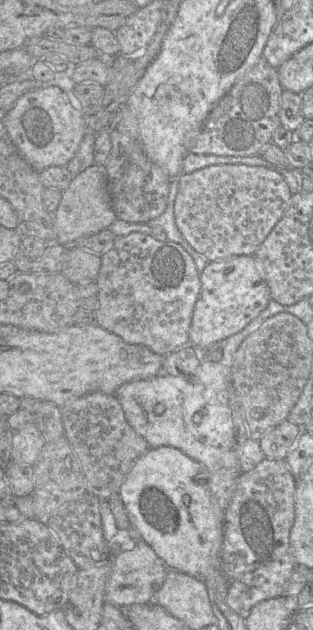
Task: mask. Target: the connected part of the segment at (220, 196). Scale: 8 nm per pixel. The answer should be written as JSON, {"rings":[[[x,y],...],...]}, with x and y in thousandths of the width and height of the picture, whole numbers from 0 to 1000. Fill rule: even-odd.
{"rings":[[[665,263],[565,283],[559,352],[594,383],[668,416],[812,405],[917,333],[933,306],[904,279],[859,267]]]}

